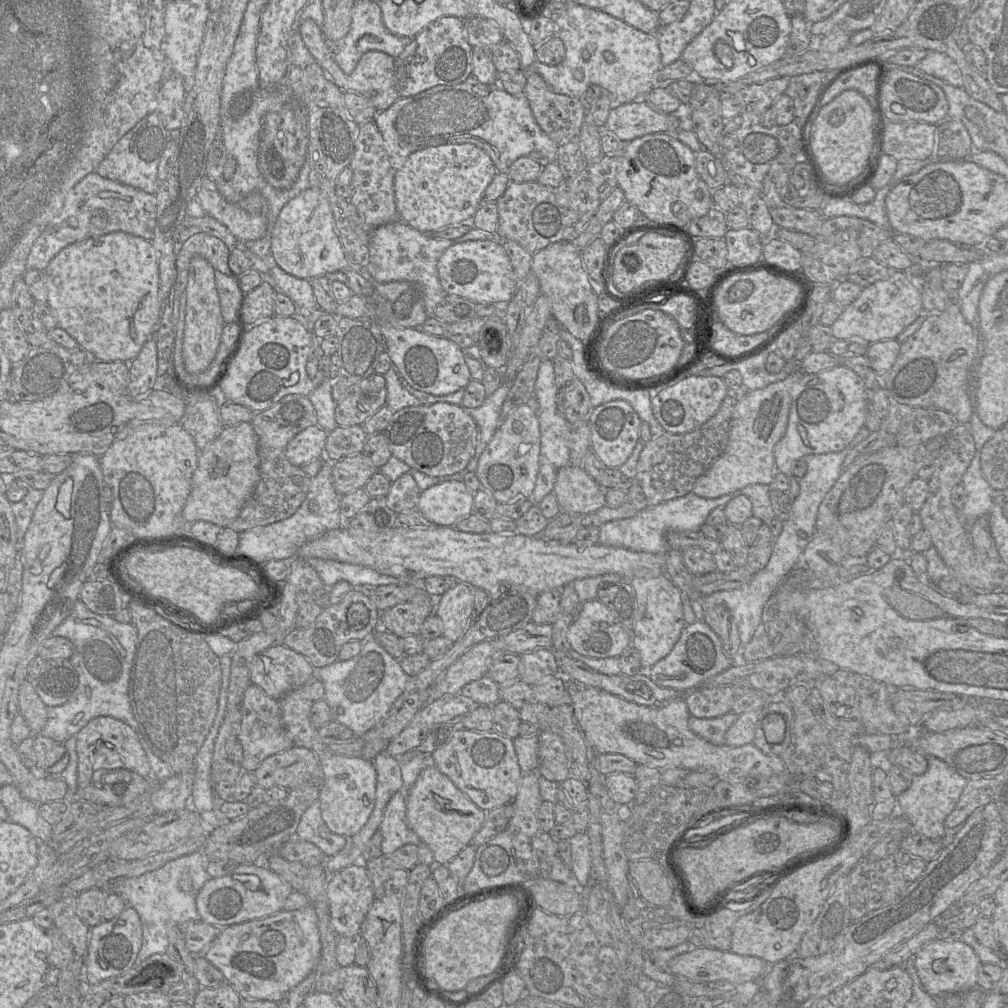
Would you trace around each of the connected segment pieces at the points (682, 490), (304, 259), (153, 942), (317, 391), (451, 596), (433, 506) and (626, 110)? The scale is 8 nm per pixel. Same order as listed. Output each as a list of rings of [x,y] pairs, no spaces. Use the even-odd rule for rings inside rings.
[[[743,385],[729,387],[717,413],[702,426],[684,434],[665,432],[661,436],[652,437],[640,454],[636,475],[627,490],[625,502],[618,507],[605,505],[594,512],[583,514],[583,527],[600,527],[612,520],[629,518],[647,507],[691,492],[696,480],[724,453],[729,440],[733,412],[748,392]]]
[[[308,188],[291,199],[280,211],[270,235],[271,257],[275,264],[286,273],[299,279],[312,279],[324,276],[330,272],[341,271],[347,276],[348,286],[354,295],[367,295],[374,288],[375,283],[365,273],[364,268],[350,263],[342,249],[335,231],[332,210],[326,196],[317,189]]]
[[[196,851],[171,860],[154,871],[120,882],[113,887],[113,890],[108,891],[124,899],[127,906],[134,909],[140,917],[142,946],[137,955],[137,962],[142,962],[154,954],[167,952],[170,926],[201,920],[196,908],[196,897],[202,886],[210,879],[206,871],[207,862],[203,852]],[[185,872],[193,882],[191,893],[180,889],[179,880]]]
[[[322,370],[318,371],[313,380],[316,388],[307,397],[315,408],[317,425],[329,433],[338,426],[335,420],[336,401],[332,396],[332,380]]]
[[[459,582],[436,598],[434,614],[444,625],[443,636],[456,642],[468,630],[475,611],[474,588]]]
[[[463,481],[435,484],[420,494],[417,510],[437,526],[453,527],[472,514],[474,492]]]
[[[646,100],[621,104],[611,109],[603,131],[614,133],[623,143],[629,143],[645,135],[674,132],[681,129],[679,114],[664,114],[653,109]]]

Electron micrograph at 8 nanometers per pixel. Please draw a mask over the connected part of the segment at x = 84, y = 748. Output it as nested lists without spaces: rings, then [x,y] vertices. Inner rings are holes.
[[[100,716],[92,719],[76,735],[78,755],[77,786],[84,788],[90,784],[97,771],[115,771],[125,769],[147,777],[151,771],[150,763],[137,732],[125,722]]]

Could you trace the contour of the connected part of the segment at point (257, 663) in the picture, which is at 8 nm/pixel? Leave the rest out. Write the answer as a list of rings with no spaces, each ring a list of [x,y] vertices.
[[[278,642],[254,658],[250,667],[250,681],[268,696],[280,700],[289,692],[301,688],[314,675],[314,672],[315,668],[305,656]]]

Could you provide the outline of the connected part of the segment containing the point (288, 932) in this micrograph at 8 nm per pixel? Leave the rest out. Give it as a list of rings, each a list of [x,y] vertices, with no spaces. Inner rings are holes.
[[[309,904],[300,910],[282,910],[265,918],[222,928],[220,935],[200,955],[223,973],[226,982],[242,999],[279,1003],[319,963],[321,942],[316,912]]]

